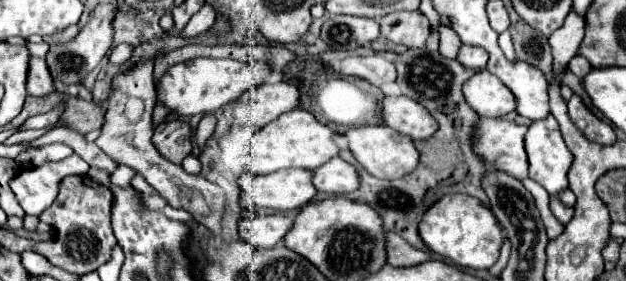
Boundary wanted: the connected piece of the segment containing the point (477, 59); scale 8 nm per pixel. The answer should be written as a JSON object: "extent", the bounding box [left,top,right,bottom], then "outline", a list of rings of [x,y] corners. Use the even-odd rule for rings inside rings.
{"extent":[456,45,488,71],"outline":[[[462,45],[458,51],[456,61],[472,71],[484,71],[486,63],[488,63],[488,53],[482,47],[470,47],[470,45]]]}

